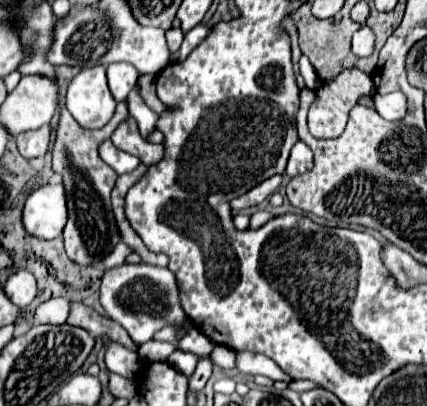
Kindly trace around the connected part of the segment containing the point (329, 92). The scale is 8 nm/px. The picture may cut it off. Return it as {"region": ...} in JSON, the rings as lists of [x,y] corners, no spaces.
{"region":[[[357,68],[342,70],[342,76],[336,76],[332,80],[332,84],[324,84],[322,88],[318,88],[316,100],[310,106],[310,114],[308,114],[310,134],[314,138],[338,138],[342,134],[342,130],[346,128],[348,112],[352,110],[352,106],[356,104],[356,100],[364,95],[372,95],[374,92],[375,86],[372,76]]]}

